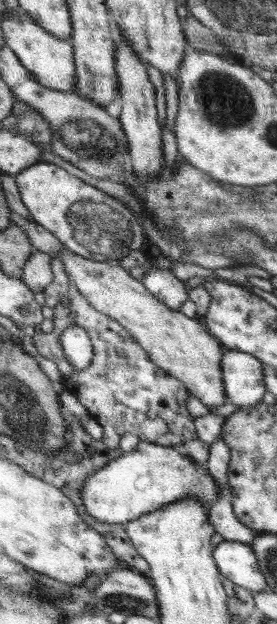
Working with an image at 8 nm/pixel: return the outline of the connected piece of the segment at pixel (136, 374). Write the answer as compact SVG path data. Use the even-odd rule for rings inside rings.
M53 257L50 264L54 278L41 295L43 302L53 310L54 328L49 333L35 332L32 336L33 343L39 355L57 365L65 391L74 395L89 411L89 418L101 425L101 441L110 450L118 452L120 440L125 433L160 446L179 447L198 439L194 417L187 410L190 393L186 385L178 377L171 376L158 367L154 360L149 361L146 348L139 344L121 323L97 311L68 278L62 261ZM60 297L70 299L69 304L61 304ZM71 311L75 313L75 318L69 316ZM71 325L83 327L92 341L94 357L85 369L77 370L71 366L60 344L61 332Z

